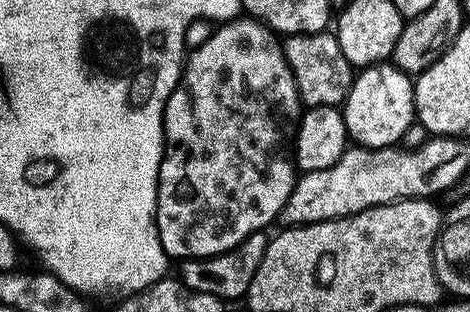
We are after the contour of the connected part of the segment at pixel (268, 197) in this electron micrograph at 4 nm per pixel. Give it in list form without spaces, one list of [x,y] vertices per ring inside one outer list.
[[[239,17],[223,22],[194,52],[187,54],[184,59],[182,81],[177,89],[168,97],[164,113],[160,116],[162,132],[166,138],[166,146],[162,152],[160,161],[160,173],[158,174],[158,208],[156,209],[156,225],[160,245],[164,253],[171,260],[199,259],[200,257],[212,257],[225,251],[231,251],[244,237],[248,237],[257,231],[266,231],[273,219],[277,220],[284,209],[284,201],[294,188],[296,178],[296,164],[292,154],[292,128],[302,118],[304,104],[298,96],[296,81],[292,69],[288,65],[286,55],[282,51],[283,40],[275,32],[271,31],[265,23],[249,17]]]

